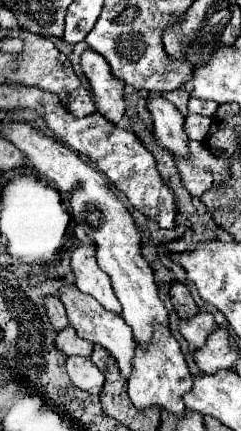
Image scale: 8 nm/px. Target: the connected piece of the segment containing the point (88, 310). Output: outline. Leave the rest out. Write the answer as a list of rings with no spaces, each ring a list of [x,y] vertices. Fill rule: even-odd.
[[[64,285],[64,287],[60,287],[58,299],[64,303],[64,307],[68,311],[68,321],[76,329],[78,337],[90,339],[92,343],[102,345],[118,361],[122,375],[130,377],[130,371],[132,371],[130,361],[134,357],[134,335],[132,335],[130,327],[124,323],[124,319],[120,315],[114,315],[114,313],[106,311],[96,299],[92,299],[90,295],[84,295],[82,291],[78,291],[76,285]]]

